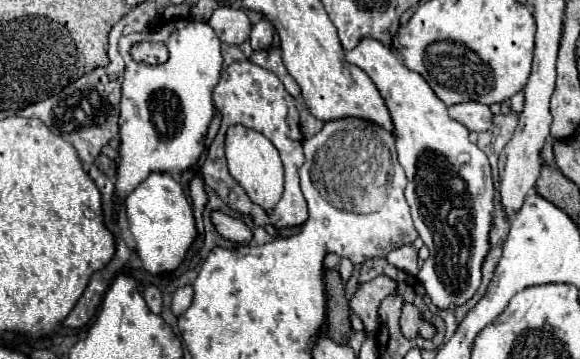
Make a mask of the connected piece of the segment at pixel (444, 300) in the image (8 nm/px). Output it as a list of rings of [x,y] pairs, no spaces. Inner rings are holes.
[[[363,38],[353,50],[345,54],[345,58],[349,64],[355,64],[363,72],[367,72],[367,76],[375,82],[393,120],[393,136],[397,144],[399,164],[403,166],[409,180],[405,188],[405,200],[411,208],[415,230],[429,248],[429,258],[423,262],[417,278],[423,284],[431,302],[439,310],[463,306],[467,300],[473,298],[473,294],[481,284],[481,266],[491,248],[489,232],[493,228],[495,186],[491,178],[489,160],[485,152],[469,140],[469,130],[463,124],[449,118],[447,106],[435,96],[435,92],[423,80],[423,76],[405,68],[401,58],[393,50],[383,46],[379,40]]]

